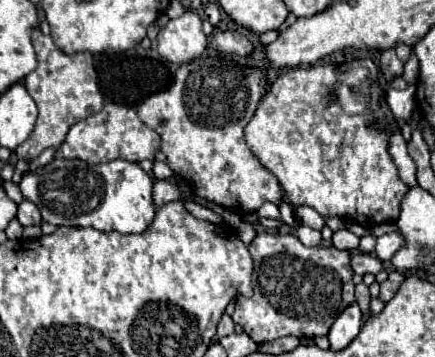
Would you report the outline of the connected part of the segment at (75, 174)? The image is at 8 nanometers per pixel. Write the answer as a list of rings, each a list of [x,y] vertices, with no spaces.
[[[64,158],[52,160],[34,174],[24,174],[20,182],[24,198],[38,206],[42,222],[54,226],[92,226],[122,234],[140,234],[152,224],[156,214],[152,186],[152,178],[134,162],[112,160],[108,164],[88,164]]]

